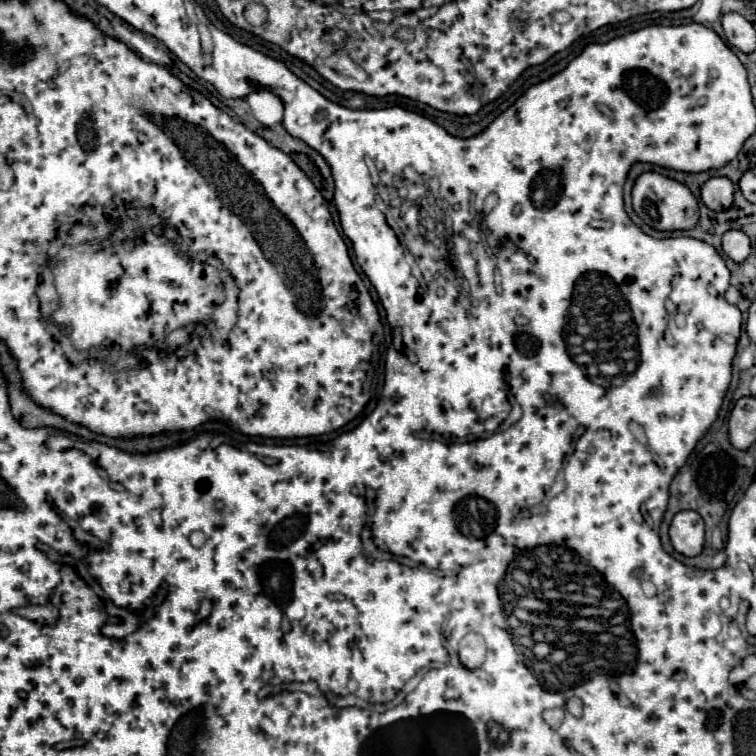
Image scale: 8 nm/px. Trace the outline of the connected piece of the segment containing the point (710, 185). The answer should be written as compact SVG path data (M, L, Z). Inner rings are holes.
M710 178L702 186L700 196L710 210L720 212L722 208L730 208L730 204L734 202L734 186L728 178Z

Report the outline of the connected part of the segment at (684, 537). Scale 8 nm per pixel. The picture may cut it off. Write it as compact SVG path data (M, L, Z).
M694 510L678 512L670 524L670 540L682 556L698 556L704 548L704 520L700 526L700 514Z

